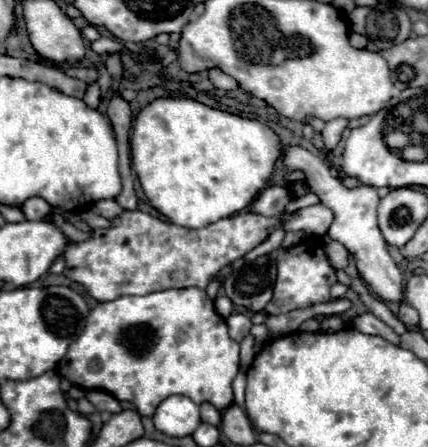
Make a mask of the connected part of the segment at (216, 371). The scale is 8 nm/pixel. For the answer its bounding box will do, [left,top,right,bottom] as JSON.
[59,288,239,416]

